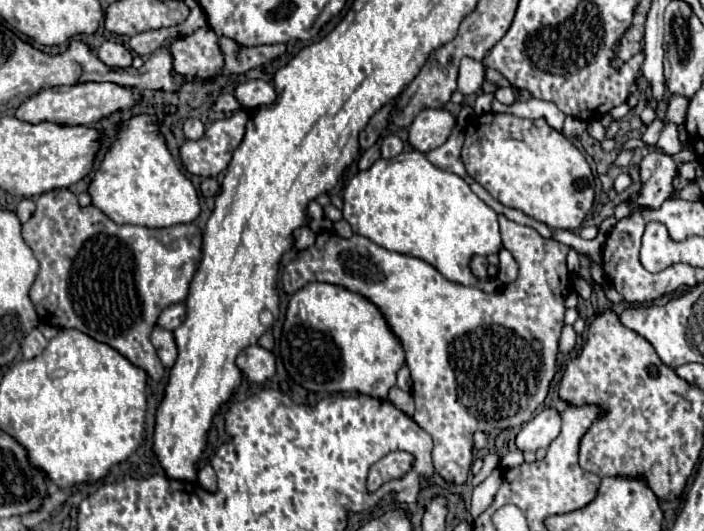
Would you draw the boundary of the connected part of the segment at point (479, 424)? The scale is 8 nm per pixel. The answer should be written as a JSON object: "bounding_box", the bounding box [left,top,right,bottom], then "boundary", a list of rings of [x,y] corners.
{"bounding_box":[281,215,569,485],"boundary":[[[499,215],[499,225],[501,225],[501,237],[503,237],[503,247],[507,251],[511,251],[511,255],[515,257],[515,261],[519,261],[519,277],[517,281],[509,283],[503,291],[499,293],[485,293],[479,287],[463,287],[457,283],[451,283],[447,279],[443,279],[443,275],[429,263],[417,259],[417,257],[409,257],[409,255],[401,255],[401,253],[393,253],[387,251],[379,245],[375,245],[373,241],[369,241],[363,235],[353,235],[351,239],[343,239],[333,231],[323,231],[317,235],[315,243],[303,251],[299,251],[297,259],[293,259],[291,263],[285,265],[283,275],[281,275],[281,287],[287,295],[293,295],[295,291],[299,291],[303,285],[311,283],[311,281],[321,281],[321,283],[331,283],[331,285],[339,285],[345,287],[353,293],[363,295],[365,299],[369,299],[373,305],[379,307],[379,311],[383,313],[389,329],[397,335],[403,351],[405,351],[405,363],[411,371],[411,379],[413,379],[413,397],[415,397],[415,415],[413,421],[425,429],[431,437],[433,437],[433,465],[435,471],[453,485],[463,485],[471,473],[471,463],[473,463],[473,455],[469,455],[469,437],[475,431],[491,431],[491,429],[509,429],[509,427],[519,427],[523,423],[527,423],[533,417],[533,411],[545,401],[549,385],[553,381],[555,375],[555,361],[557,361],[557,343],[561,337],[561,329],[563,329],[563,315],[565,315],[565,297],[569,293],[569,271],[565,267],[565,259],[569,253],[569,247],[555,241],[555,239],[543,239],[533,227],[527,225],[519,225],[515,221],[509,221],[505,215]]]}

